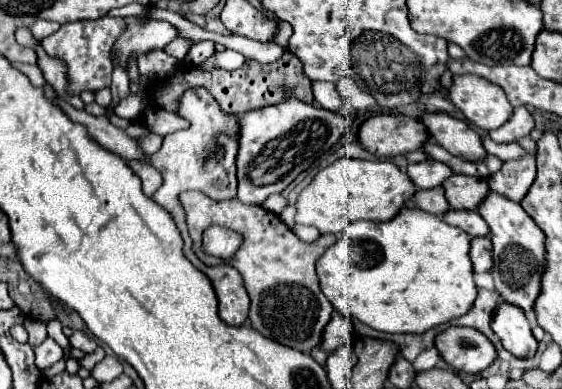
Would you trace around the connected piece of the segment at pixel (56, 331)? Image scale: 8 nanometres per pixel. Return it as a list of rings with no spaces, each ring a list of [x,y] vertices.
[[[58,318],[48,320],[48,322],[46,322],[46,326],[48,326],[48,336],[50,336],[50,338],[54,338],[62,348],[64,348],[64,346],[68,346],[68,338],[64,336],[64,332],[62,332],[62,324],[60,324],[60,320],[58,320]]]

